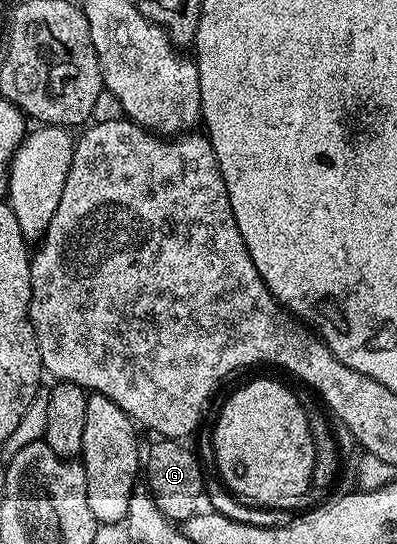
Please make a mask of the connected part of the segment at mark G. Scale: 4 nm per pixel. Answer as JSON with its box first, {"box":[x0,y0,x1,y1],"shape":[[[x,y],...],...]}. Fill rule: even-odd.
{"box":[142,438,212,522],"shape":[[[160,438],[155,441],[157,444],[147,445],[146,459],[142,468],[148,472],[147,491],[156,499],[156,504],[166,514],[168,520],[183,522],[201,516],[212,511],[212,503],[206,494],[206,482],[204,471],[200,469],[200,457],[196,455],[187,443],[180,440],[169,440]]]}

